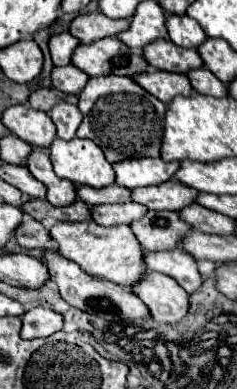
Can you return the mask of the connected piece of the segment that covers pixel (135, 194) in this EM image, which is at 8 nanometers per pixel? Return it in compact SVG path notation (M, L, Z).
M164 181L144 189L132 189L132 201L152 211L178 211L186 205L192 205L196 195L196 189L190 189L178 181Z

